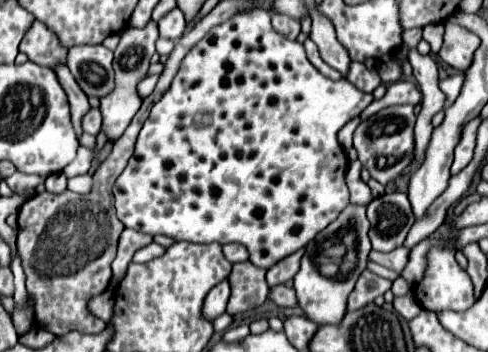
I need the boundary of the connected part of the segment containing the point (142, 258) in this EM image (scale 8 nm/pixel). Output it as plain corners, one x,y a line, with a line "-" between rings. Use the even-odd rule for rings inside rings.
153,242
153,244
145,246
143,250
137,250
135,256
133,256
133,262
149,262
149,260
155,260
155,258
159,258
163,254
165,254
165,248

